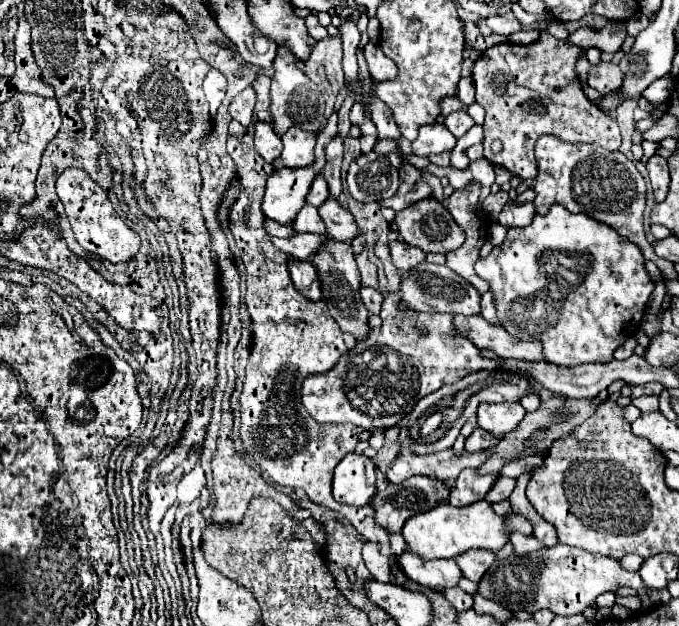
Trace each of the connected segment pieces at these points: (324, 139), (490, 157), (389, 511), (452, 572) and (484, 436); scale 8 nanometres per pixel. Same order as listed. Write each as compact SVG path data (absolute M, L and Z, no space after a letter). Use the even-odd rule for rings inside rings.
M335 112L326 120L326 126L324 130L320 130L320 140L316 140L316 148L314 148L314 154L316 154L316 160L314 164L306 166L306 168L280 168L276 170L268 182L266 182L266 192L264 192L264 200L262 200L262 212L266 218L278 222L278 224L292 224L294 216L298 214L298 210L304 206L304 194L308 194L308 186L312 184L312 178L316 174L320 174L320 170L324 168L324 162L326 162L326 152L324 152L324 144L328 144L330 140L336 138L336 124L338 124L338 114Z
M548 32L528 46L504 42L488 48L474 64L472 80L476 86L476 102L486 110L484 158L496 166L534 180L538 166L534 160L534 144L540 136L556 136L568 144L596 144L610 152L620 148L620 130L614 118L604 114L590 102L574 70L580 48L568 40L558 40ZM502 140L504 150L492 154L490 142Z
M412 476L400 484L388 484L386 490L378 490L370 504L378 526L386 528L388 532L400 532L410 516L430 510L434 504L440 504L446 498L448 490L442 482Z
M410 550L398 556L398 564L412 582L418 582L420 586L432 590L456 586L462 576L454 560L422 560L416 558L416 554L412 554Z
M476 428L468 438L466 438L466 450L470 452L482 452L488 448L494 448L500 442L500 438L492 438L492 434L488 434L486 430Z

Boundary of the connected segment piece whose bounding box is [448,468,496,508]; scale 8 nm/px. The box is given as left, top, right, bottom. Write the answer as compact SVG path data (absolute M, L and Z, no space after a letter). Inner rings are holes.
M472 468L464 470L454 482L448 504L462 508L462 506L474 504L476 500L482 500L486 496L486 492L492 488L494 480L496 480L496 474L494 476L478 476L476 470L472 470Z

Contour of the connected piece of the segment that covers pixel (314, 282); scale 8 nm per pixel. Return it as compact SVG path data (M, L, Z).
M290 258L288 260L288 272L292 278L292 284L296 290L300 290L302 296L306 296L308 300L320 300L320 280L316 278L316 270L312 270L312 264L308 260L300 262Z

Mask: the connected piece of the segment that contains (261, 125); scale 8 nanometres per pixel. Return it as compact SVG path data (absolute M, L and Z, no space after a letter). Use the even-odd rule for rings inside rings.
M256 122L256 132L254 132L254 148L256 152L266 160L274 162L280 156L282 150L282 140L280 136L274 134L272 126L268 122Z

